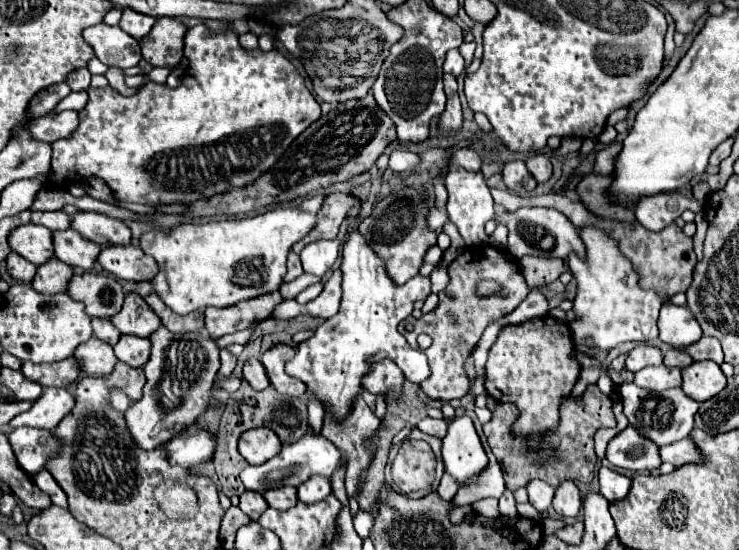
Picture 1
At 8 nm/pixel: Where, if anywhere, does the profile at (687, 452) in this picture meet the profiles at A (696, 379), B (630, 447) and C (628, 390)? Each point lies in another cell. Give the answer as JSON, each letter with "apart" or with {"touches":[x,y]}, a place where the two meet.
{"A":"apart","B":{"touches":[659,455]},"C":{"touches":[674,442]}}

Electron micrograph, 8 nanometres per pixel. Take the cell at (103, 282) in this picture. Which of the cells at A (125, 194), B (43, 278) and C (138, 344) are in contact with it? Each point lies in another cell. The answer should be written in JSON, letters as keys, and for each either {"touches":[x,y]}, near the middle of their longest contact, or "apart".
{"A":"apart","B":{"touches":[68,282]},"C":"apart"}

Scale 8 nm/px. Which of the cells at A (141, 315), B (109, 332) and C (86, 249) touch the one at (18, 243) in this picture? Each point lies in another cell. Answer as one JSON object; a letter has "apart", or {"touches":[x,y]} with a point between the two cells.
{"A":"apart","B":"apart","C":{"touches":[52,243]}}

